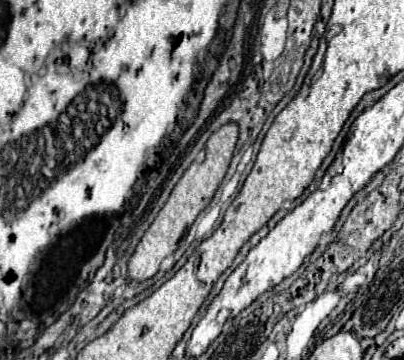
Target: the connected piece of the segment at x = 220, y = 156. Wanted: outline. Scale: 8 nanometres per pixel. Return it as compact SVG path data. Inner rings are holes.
M234 121L222 125L218 131L214 131L210 135L210 139L206 141L206 157L202 163L192 163L184 175L180 177L180 181L176 183L176 187L172 189L166 205L160 209L160 213L156 215L156 219L152 221L152 225L148 227L148 231L144 233L144 237L140 239L140 243L136 245L136 251L128 263L128 275L132 281L146 281L152 275L156 275L156 271L160 269L160 263L166 255L172 255L178 249L178 243L182 239L182 235L186 233L186 229L190 229L190 225L194 223L196 215L212 201L220 181L224 179L234 147L238 141L238 125Z

